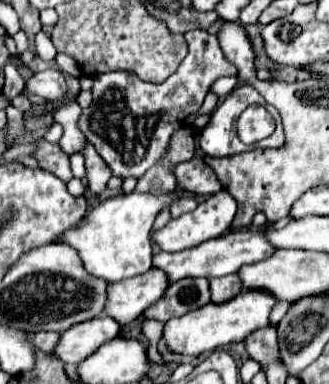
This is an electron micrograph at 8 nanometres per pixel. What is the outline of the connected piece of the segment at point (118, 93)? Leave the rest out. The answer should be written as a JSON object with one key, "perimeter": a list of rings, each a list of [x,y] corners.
{"perimeter":[[[197,29],[185,33],[189,53],[167,81],[145,83],[133,71],[109,71],[93,77],[93,103],[83,109],[77,127],[103,157],[113,177],[141,179],[169,149],[171,135],[183,127],[185,117],[199,111],[209,85],[223,75],[237,75],[237,67],[225,59],[213,33]]]}

